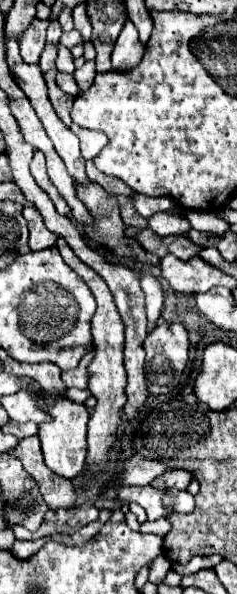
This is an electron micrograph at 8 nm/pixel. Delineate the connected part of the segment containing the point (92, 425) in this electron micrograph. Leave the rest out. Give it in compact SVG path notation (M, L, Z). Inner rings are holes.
M63 238L57 240L57 248L65 260L65 264L75 270L85 284L89 286L89 290L93 292L95 300L97 300L97 312L91 320L91 332L93 332L93 340L95 340L95 358L89 364L89 390L91 394L97 398L95 408L91 410L91 418L89 418L89 426L87 426L87 464L93 468L103 468L107 464L107 448L113 444L115 440L115 432L119 426L119 408L127 402L125 396L125 382L127 382L127 374L123 368L123 320L115 308L115 302L111 300L111 292L107 288L107 284L103 282L103 278L99 274L95 274L91 268L87 268L67 246L67 242Z

